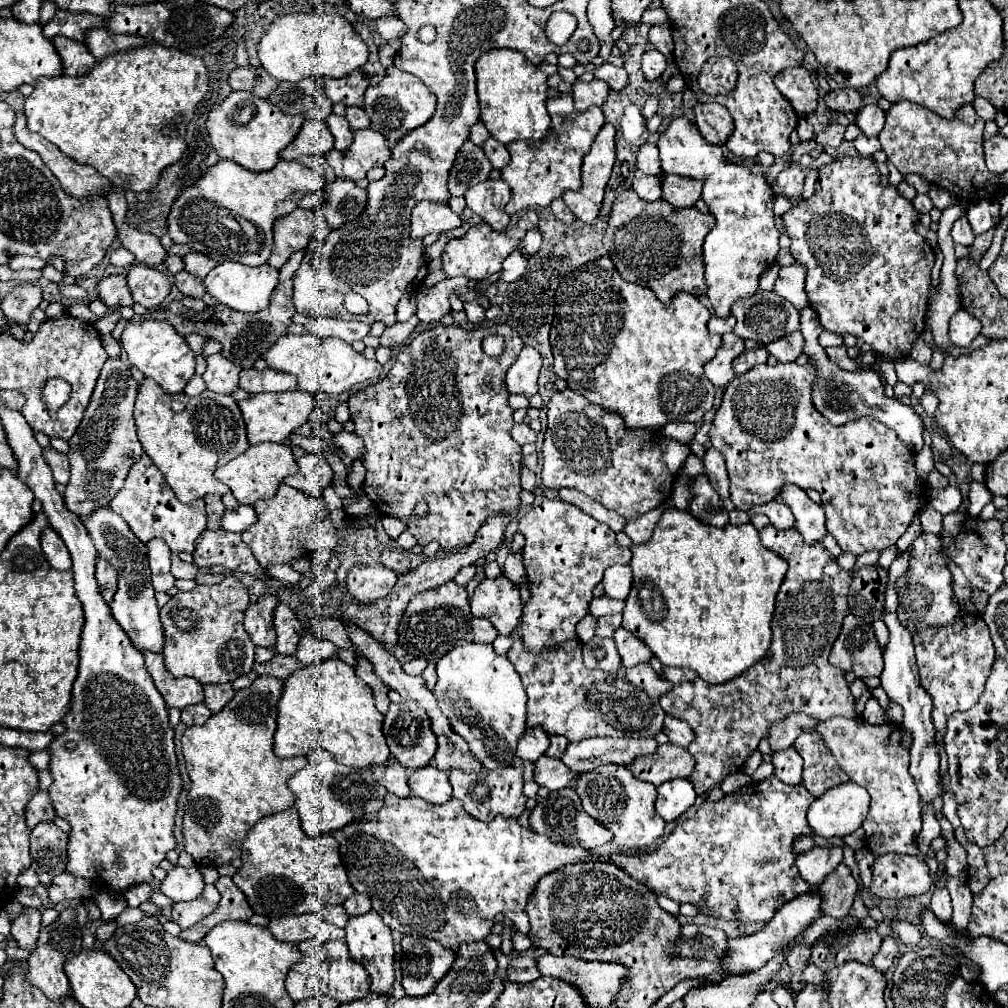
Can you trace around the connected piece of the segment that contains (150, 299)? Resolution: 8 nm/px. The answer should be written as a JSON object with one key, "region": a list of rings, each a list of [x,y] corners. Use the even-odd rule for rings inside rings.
{"region":[[[132,264],[126,280],[128,280],[128,288],[132,292],[134,302],[146,308],[160,306],[160,302],[170,292],[170,282],[166,274],[144,264]]]}

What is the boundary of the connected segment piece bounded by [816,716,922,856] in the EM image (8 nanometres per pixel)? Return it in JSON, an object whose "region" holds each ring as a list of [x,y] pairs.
{"region":[[[828,718],[816,726],[816,734],[822,736],[824,744],[848,774],[848,778],[872,796],[870,812],[862,824],[866,830],[868,848],[880,856],[886,852],[916,854],[916,834],[922,828],[918,814],[918,792],[908,772],[910,750],[902,744],[904,730],[894,722],[872,726],[862,718]]]}

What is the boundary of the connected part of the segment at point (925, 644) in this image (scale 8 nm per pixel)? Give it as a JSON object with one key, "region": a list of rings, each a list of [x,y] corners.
{"region":[[[960,612],[956,622],[948,628],[928,628],[914,636],[916,666],[920,674],[920,684],[930,694],[934,702],[934,720],[938,734],[938,748],[944,748],[942,736],[946,732],[946,720],[954,712],[970,710],[978,704],[984,694],[988,672],[996,660],[996,650],[990,640],[988,626],[978,614]]]}

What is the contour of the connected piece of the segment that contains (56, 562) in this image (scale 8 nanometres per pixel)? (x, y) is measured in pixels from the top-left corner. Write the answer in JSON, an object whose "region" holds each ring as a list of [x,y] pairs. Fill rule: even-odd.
{"region":[[[44,528],[40,542],[42,542],[42,552],[46,560],[52,564],[52,568],[58,568],[58,570],[72,568],[70,552],[68,548],[64,548],[64,542],[60,540],[60,536],[56,536],[56,532],[52,532],[52,528]]]}

